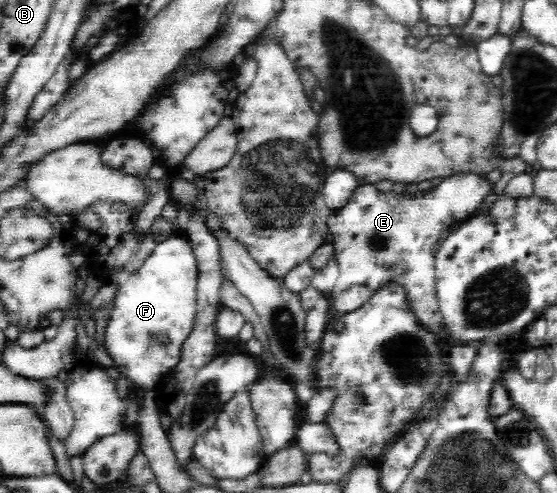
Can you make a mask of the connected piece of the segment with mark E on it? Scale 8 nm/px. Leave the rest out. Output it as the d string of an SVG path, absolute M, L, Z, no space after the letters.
M472 170L460 171L450 177L442 179L440 185L432 189L413 195L406 193L397 194L393 191L381 193L376 185L359 186L345 207L332 211L327 220L329 242L335 250L335 260L339 267L339 276L335 286L327 294L334 301L348 287L362 285L370 292L376 292L386 285L399 285L405 291L405 303L410 308L410 314L420 326L428 331L442 334L442 317L440 308L437 307L435 292L435 254L436 244L444 233L448 233L449 226L453 223L463 224L476 217L484 197L491 195L493 187L488 183L487 177Z

